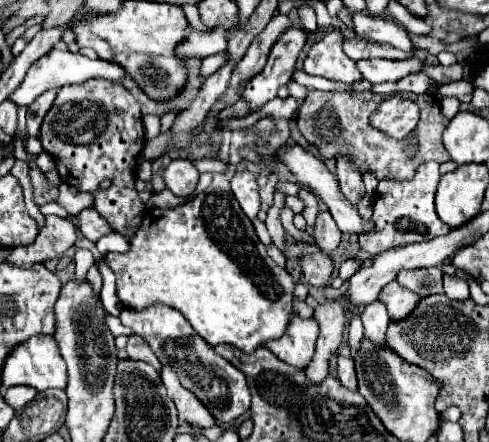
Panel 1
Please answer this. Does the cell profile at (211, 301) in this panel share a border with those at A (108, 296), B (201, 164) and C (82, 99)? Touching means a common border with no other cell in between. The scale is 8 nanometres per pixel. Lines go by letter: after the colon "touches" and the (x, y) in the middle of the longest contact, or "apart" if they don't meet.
A: touches (115, 283)
B: touches (222, 171)
C: touches (140, 225)

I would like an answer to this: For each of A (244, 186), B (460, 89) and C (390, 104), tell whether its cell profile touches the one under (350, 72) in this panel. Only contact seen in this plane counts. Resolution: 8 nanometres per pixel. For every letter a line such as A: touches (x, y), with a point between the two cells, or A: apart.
A: apart
B: apart
C: apart

